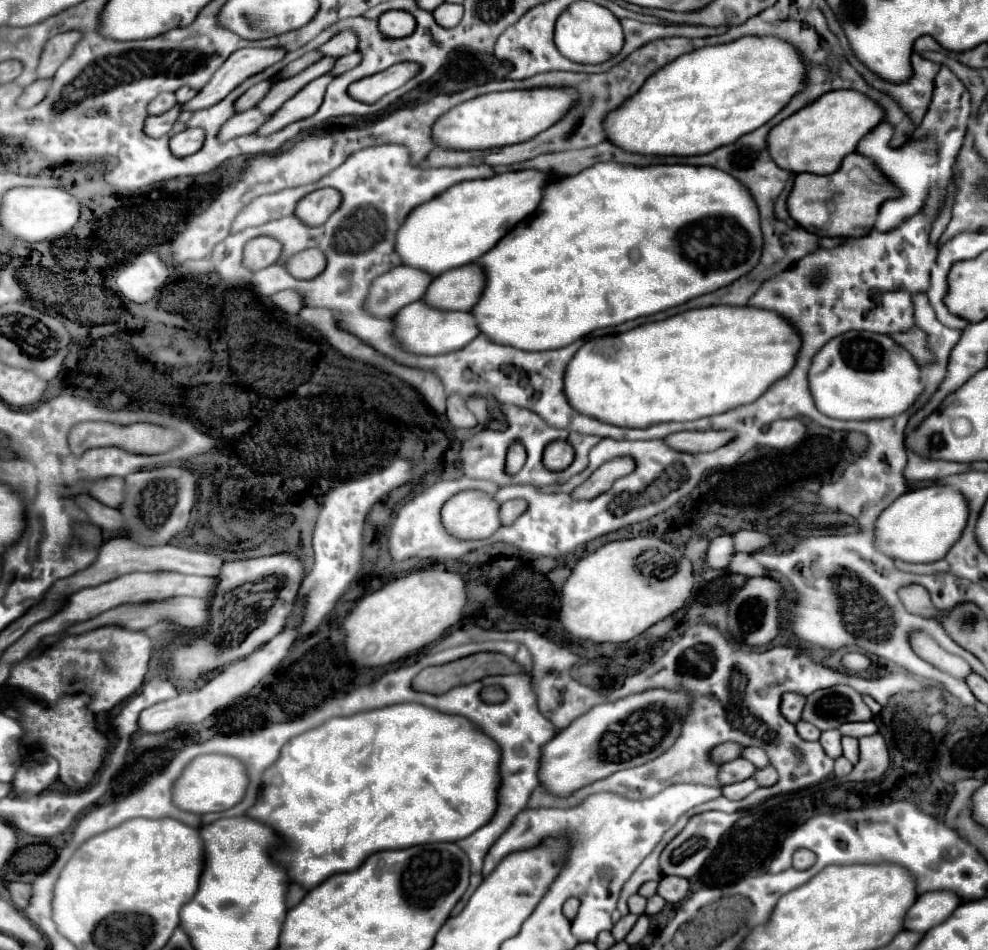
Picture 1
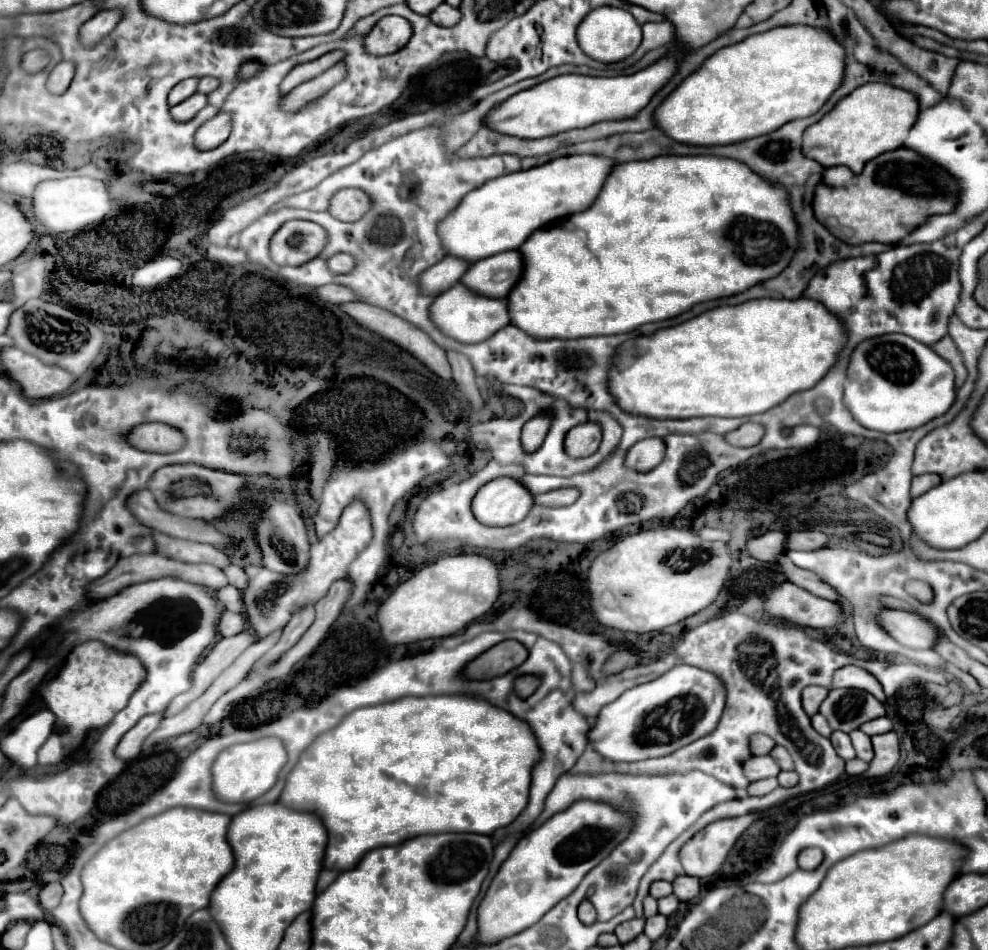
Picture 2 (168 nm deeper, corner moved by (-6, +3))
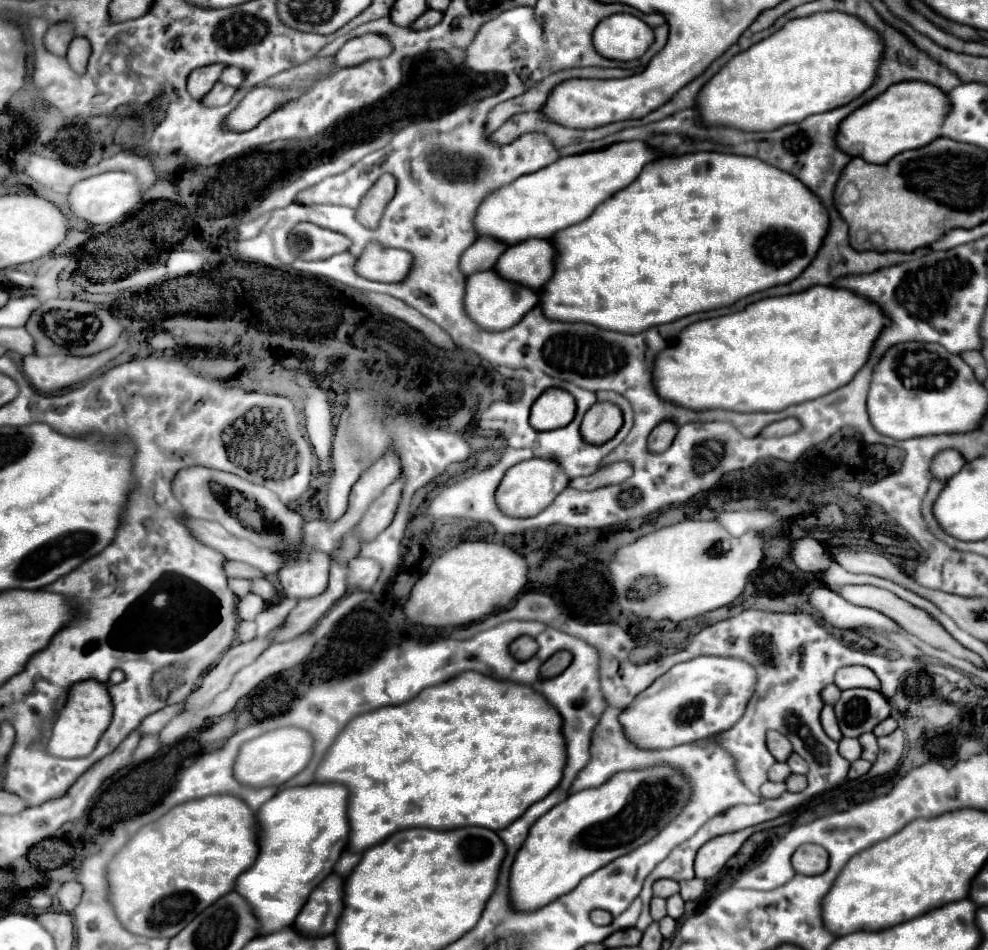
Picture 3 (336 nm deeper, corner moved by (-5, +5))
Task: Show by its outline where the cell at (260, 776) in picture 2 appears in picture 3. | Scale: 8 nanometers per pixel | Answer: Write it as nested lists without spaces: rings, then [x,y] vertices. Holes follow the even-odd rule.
[[[278,728],[272,732],[266,732],[254,740],[248,740],[240,746],[238,758],[232,766],[234,778],[250,788],[262,788],[262,786],[280,786],[292,776],[296,776],[310,760],[312,756],[312,738],[306,730],[300,728]]]

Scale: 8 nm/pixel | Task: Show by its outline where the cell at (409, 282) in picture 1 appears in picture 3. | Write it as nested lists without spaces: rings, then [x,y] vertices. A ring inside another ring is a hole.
[[[478,238],[468,250],[464,250],[464,254],[460,256],[458,268],[464,276],[470,276],[472,272],[482,272],[482,270],[490,270],[494,266],[494,262],[498,260],[500,252],[504,252],[506,246],[492,240],[492,238]]]

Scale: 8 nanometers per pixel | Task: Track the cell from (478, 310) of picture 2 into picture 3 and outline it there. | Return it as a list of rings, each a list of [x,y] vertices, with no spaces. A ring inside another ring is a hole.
[[[476,272],[466,278],[466,294],[464,294],[464,310],[468,318],[488,332],[492,330],[506,330],[516,324],[526,312],[530,312],[538,302],[538,292],[530,288],[522,288],[508,280],[502,280],[496,272]],[[520,288],[520,290],[518,290]]]

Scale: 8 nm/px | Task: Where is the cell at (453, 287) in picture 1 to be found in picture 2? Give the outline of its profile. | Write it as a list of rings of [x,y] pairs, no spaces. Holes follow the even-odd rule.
[[[519,250],[501,252],[471,264],[467,274],[461,278],[467,286],[473,286],[477,294],[489,298],[505,298],[523,276],[523,258]]]

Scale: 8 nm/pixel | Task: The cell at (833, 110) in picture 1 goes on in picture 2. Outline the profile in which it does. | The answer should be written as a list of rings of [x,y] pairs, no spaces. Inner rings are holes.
[[[889,84],[861,86],[805,132],[805,154],[821,162],[825,168],[845,164],[859,174],[869,160],[901,148],[907,132],[917,122],[917,116],[919,100],[913,92]]]

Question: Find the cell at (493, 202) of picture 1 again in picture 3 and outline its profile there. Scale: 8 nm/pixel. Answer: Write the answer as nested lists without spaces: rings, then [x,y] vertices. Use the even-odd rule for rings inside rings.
[[[618,142],[604,150],[564,156],[550,166],[520,176],[504,188],[490,192],[476,210],[474,228],[478,238],[494,238],[506,246],[524,242],[528,238],[550,238],[558,230],[588,218],[594,208],[610,198],[614,192],[628,186],[640,170],[658,158],[644,142]]]

